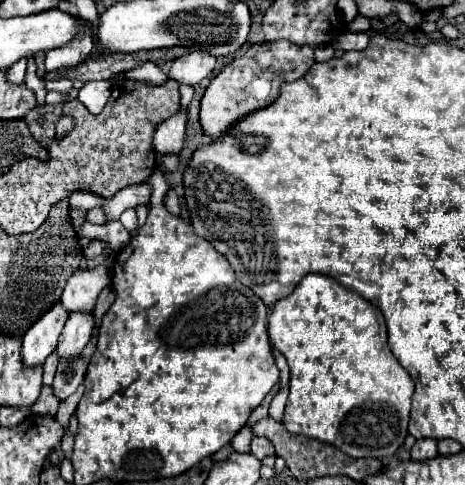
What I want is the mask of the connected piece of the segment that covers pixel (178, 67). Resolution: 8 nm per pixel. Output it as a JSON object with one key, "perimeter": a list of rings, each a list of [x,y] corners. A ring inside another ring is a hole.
{"perimeter":[[[192,51],[188,55],[178,57],[172,63],[168,79],[174,79],[174,81],[184,83],[184,85],[196,85],[212,73],[214,65],[216,65],[216,59],[210,57],[210,53]]]}

